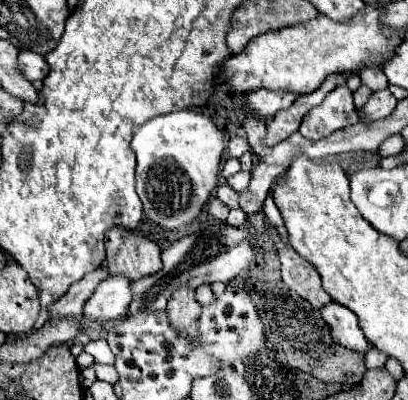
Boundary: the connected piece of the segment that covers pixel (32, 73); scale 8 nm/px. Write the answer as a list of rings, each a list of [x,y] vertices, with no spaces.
[[[23,50],[17,56],[17,68],[23,78],[27,80],[43,80],[49,74],[49,66],[41,54],[35,54],[31,50]]]

